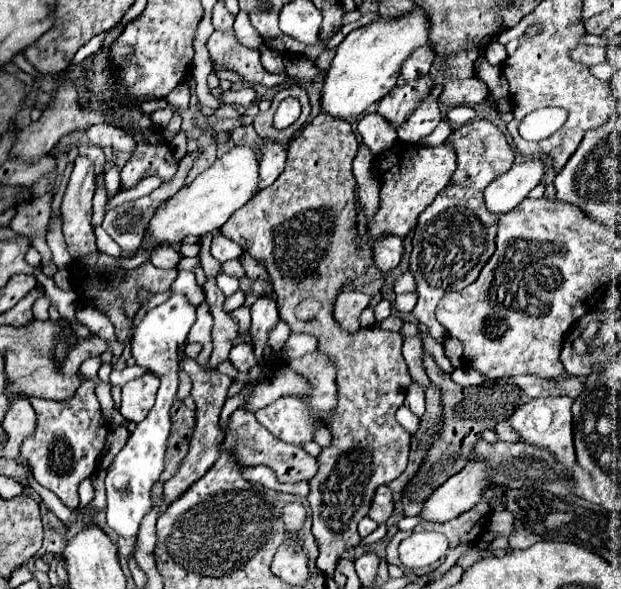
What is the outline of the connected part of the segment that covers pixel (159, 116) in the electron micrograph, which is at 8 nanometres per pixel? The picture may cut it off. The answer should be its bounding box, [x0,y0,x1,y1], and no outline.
[151,106,174,128]

